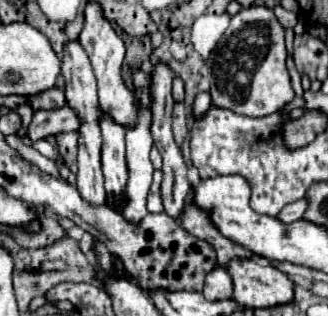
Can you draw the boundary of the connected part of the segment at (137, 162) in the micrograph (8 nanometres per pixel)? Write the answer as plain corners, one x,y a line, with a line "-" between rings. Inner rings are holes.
139,70
135,72
135,78
133,78
133,84
135,84
135,92
139,96
139,102
141,102
141,110
139,110
139,122
135,128
129,128
127,130
127,168
129,168
129,182
127,182
127,194
129,194
129,204
121,210
121,216
129,222
139,222
145,214
147,214
147,208
145,208
145,198
147,198
147,192
149,192
149,186
151,186
151,180
153,180
153,164
149,160
149,150
153,146
153,140
151,140
151,78
145,70

